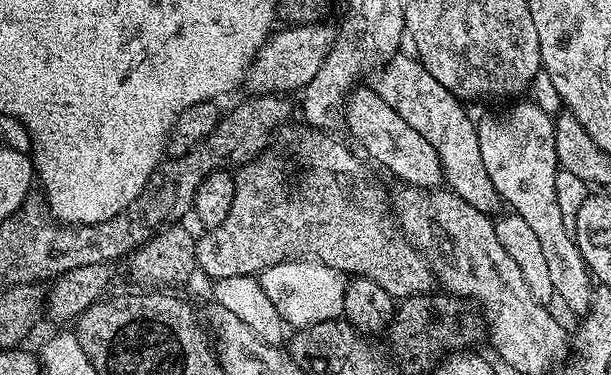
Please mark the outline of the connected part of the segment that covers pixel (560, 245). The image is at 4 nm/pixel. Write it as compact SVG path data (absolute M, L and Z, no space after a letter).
M515 101L512 107L507 107L504 111L491 111L488 115L478 116L477 119L477 137L479 138L479 144L481 145L481 161L485 161L485 169L489 173L489 181L493 181L493 189L497 189L500 200L504 204L507 203L514 214L521 216L526 223L533 229L533 233L537 233L537 238L541 240L541 249L545 249L545 262L549 268L549 278L553 281L553 289L556 296L571 311L579 311L578 313L585 313L591 307L591 292L593 290L593 276L587 269L587 262L581 257L579 252L579 246L575 244L575 236L572 231L565 229L565 221L561 221L561 208L557 206L557 164L555 153L555 119L552 115L545 112L544 109L538 107L534 101L527 101L527 103L519 103L523 101Z

